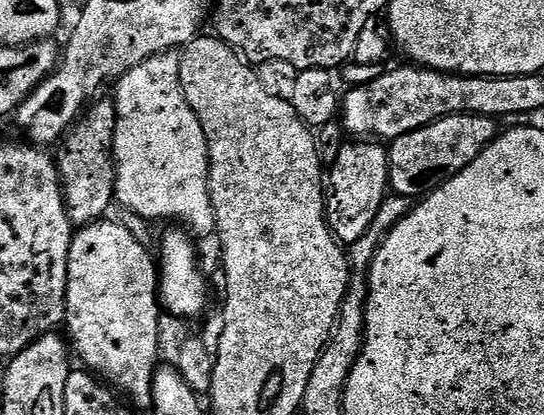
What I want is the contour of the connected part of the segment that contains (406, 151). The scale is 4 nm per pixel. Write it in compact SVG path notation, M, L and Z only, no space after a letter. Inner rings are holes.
M458 113L452 117L442 117L409 135L401 135L390 142L387 149L389 163L389 189L394 196L419 199L437 185L442 185L453 175L457 175L497 136L496 118L482 117L476 113Z

